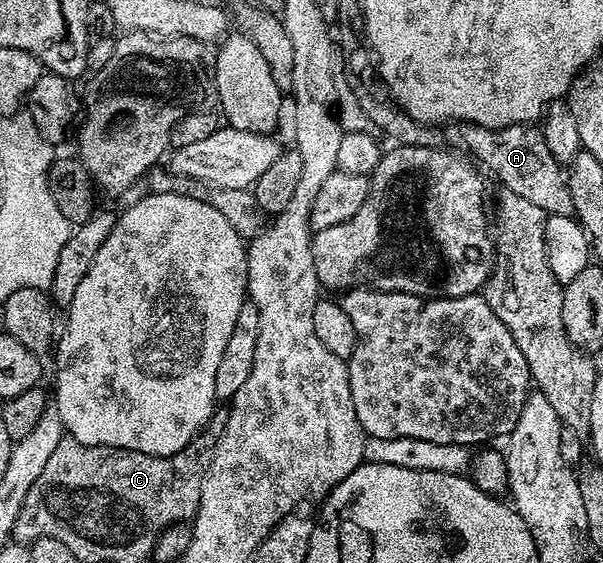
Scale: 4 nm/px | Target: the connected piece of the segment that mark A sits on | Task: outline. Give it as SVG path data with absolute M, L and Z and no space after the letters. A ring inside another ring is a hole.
M467 124L461 130L467 148L465 151L483 169L490 168L491 174L503 184L501 187L505 191L520 194L520 198L528 198L528 202L540 206L540 210L551 216L569 216L573 213L567 177L548 150L541 127L513 124L507 128L482 128L478 124Z

